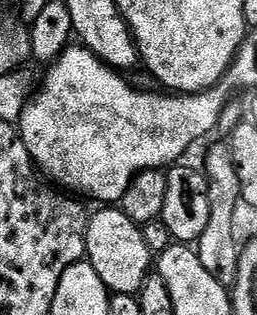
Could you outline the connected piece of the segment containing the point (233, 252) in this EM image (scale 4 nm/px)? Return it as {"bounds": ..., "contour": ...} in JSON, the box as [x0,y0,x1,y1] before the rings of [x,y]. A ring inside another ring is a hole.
{"bounds":[197,145,241,287],"contour":[[[213,145],[203,164],[203,171],[207,177],[207,191],[209,192],[209,224],[205,224],[205,232],[201,232],[197,243],[197,253],[201,264],[209,268],[219,278],[224,286],[234,287],[237,280],[237,264],[241,243],[233,238],[233,212],[240,198],[240,181],[237,177],[236,166],[232,162],[228,145]]]}

